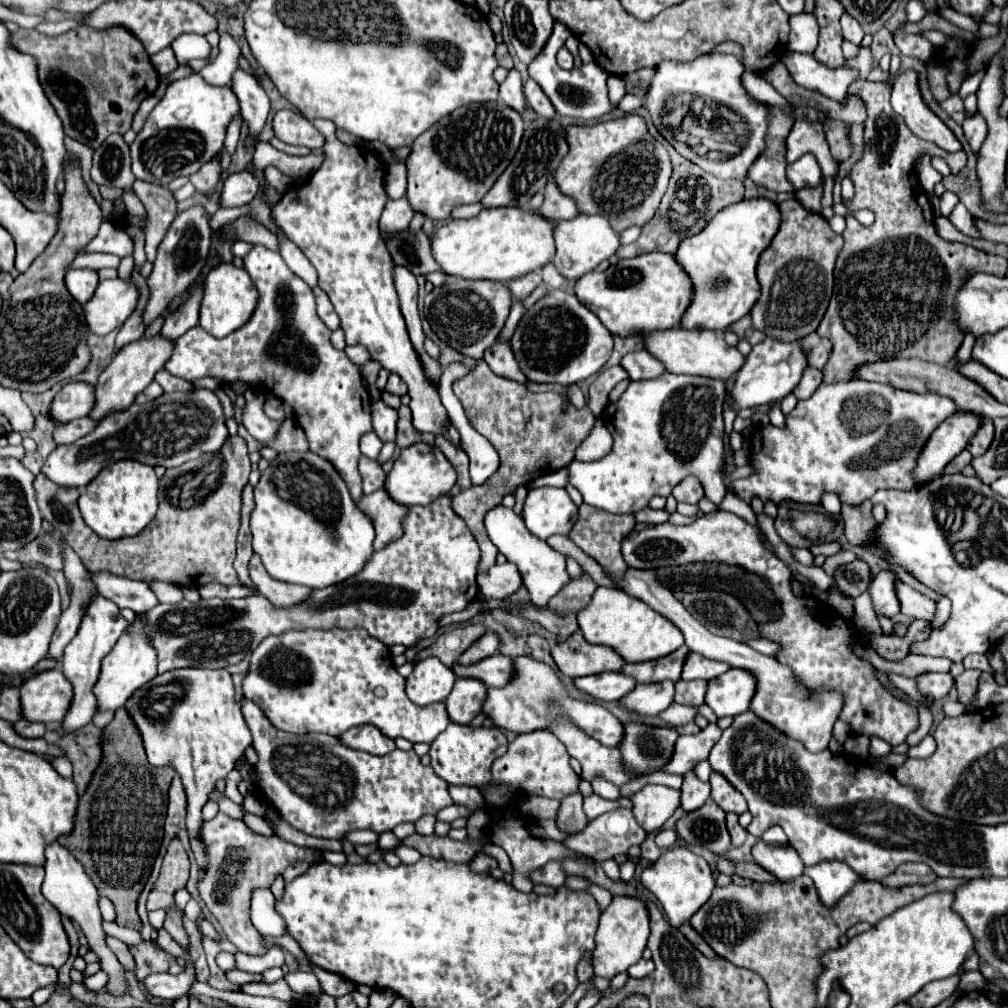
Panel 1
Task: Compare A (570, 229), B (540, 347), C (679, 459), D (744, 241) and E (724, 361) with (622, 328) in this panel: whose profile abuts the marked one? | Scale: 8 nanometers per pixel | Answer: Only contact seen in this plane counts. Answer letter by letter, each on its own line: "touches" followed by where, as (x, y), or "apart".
A: touches (583, 274)
B: touches (592, 312)
C: apart
D: touches (690, 282)
E: touches (659, 330)

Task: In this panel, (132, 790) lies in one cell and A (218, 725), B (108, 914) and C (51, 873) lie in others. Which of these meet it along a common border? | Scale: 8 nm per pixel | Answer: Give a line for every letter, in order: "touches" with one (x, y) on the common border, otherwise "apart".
A: touches (144, 745)
B: touches (108, 898)
C: touches (82, 866)

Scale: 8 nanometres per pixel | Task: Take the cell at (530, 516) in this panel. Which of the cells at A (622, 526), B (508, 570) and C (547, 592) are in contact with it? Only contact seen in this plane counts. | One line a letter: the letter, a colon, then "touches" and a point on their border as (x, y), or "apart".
A: touches (574, 521)
B: apart
C: touches (529, 530)

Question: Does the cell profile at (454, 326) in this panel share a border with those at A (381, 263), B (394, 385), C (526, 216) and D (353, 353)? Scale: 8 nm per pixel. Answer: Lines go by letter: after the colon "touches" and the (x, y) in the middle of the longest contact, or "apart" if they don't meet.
A: apart
B: apart
C: touches (479, 278)
D: apart

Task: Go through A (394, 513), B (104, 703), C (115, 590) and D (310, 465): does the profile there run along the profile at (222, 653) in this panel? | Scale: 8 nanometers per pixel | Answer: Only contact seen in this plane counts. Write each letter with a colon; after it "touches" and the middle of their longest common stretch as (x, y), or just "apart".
A: touches (395, 538)
B: touches (149, 643)
C: touches (149, 610)
D: touches (345, 578)

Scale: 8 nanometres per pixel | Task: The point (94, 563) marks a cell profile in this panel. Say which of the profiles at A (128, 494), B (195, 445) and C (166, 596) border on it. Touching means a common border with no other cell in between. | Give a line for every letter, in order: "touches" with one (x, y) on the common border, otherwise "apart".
A: touches (122, 537)
B: touches (199, 456)
C: touches (166, 582)

